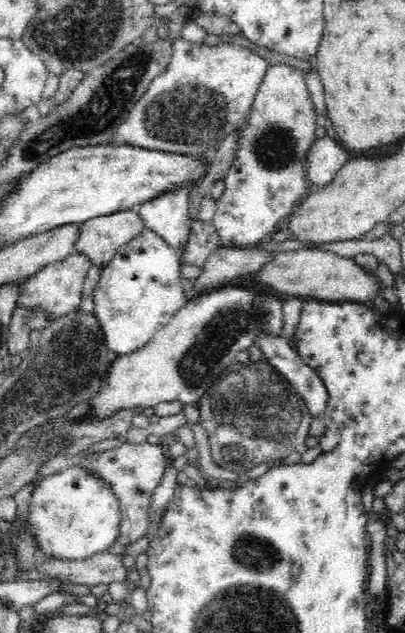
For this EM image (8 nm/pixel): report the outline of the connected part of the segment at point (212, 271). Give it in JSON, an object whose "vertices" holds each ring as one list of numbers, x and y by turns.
{"vertices":[[221,246,208,257,202,267,202,272,189,293,190,299,200,298,218,286,232,284,242,276,255,275,275,254,276,252,267,252,261,248]]}

